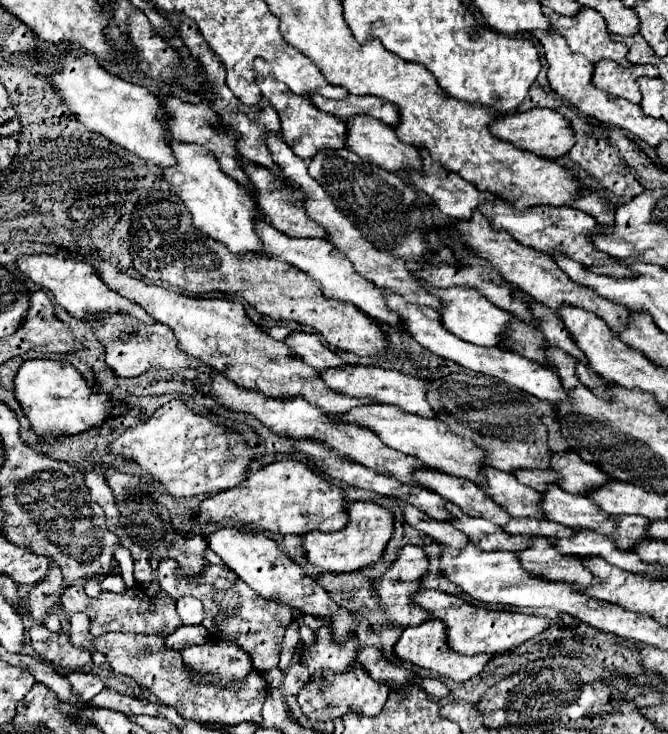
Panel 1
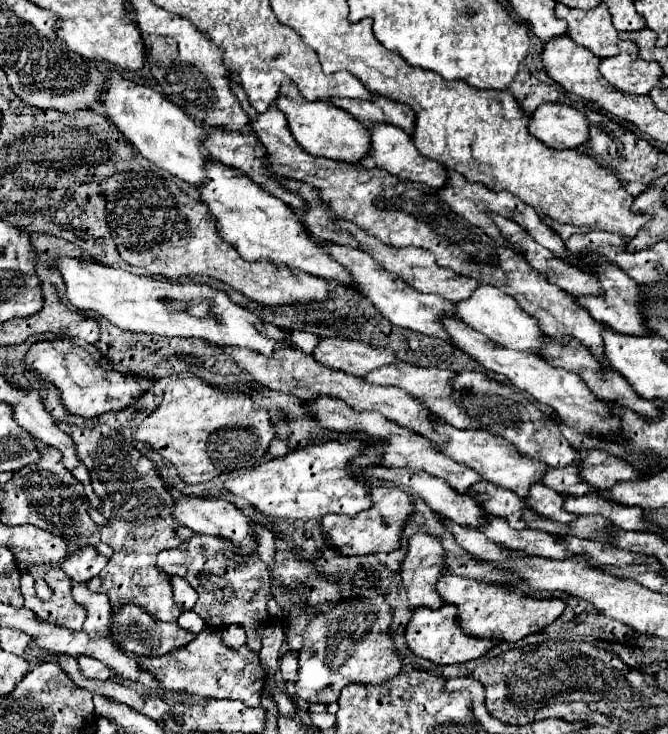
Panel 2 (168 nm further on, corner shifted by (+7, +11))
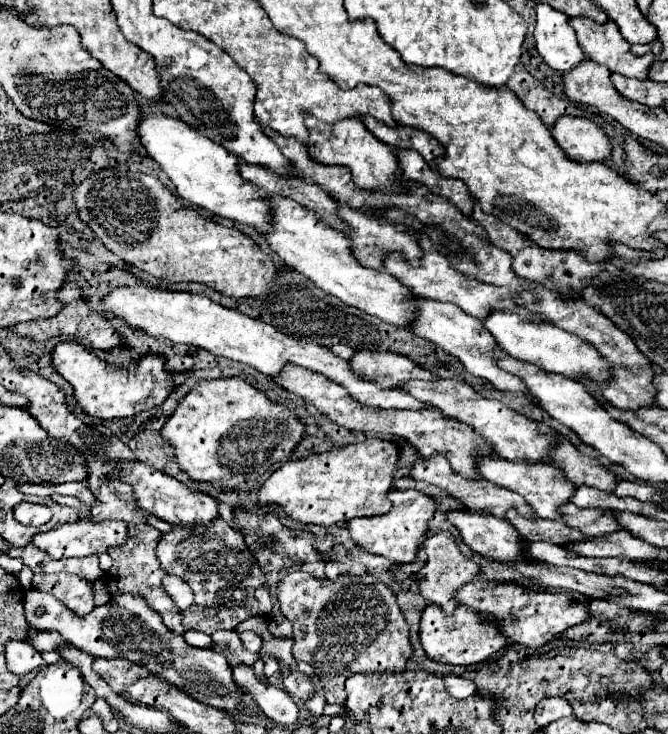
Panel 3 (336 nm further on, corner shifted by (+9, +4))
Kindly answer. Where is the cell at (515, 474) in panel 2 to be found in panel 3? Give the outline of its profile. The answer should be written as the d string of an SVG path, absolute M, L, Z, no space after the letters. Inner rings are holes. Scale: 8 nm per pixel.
M490 454L490 456L482 456L478 460L476 470L482 478L486 478L502 488L518 492L522 498L526 498L526 502L530 504L534 514L540 518L546 518L546 520L560 520L560 514L556 512L556 508L560 504L566 504L574 492L574 484L570 480L566 480L564 472L560 468L556 468L554 464L546 464L546 462L512 462L512 460L500 458L496 454Z

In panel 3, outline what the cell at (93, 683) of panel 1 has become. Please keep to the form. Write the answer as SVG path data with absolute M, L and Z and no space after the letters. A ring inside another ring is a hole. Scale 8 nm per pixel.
M96 658L92 668L106 680L106 684L116 694L126 694L126 686L142 676L150 676L150 672L134 662L124 658Z

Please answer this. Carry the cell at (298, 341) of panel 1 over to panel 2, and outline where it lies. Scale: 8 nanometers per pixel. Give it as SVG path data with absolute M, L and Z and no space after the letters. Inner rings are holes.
M320 339L320 345L312 355L322 365L356 377L364 377L378 367L398 361L396 353L390 349L376 349L362 341L348 339Z

